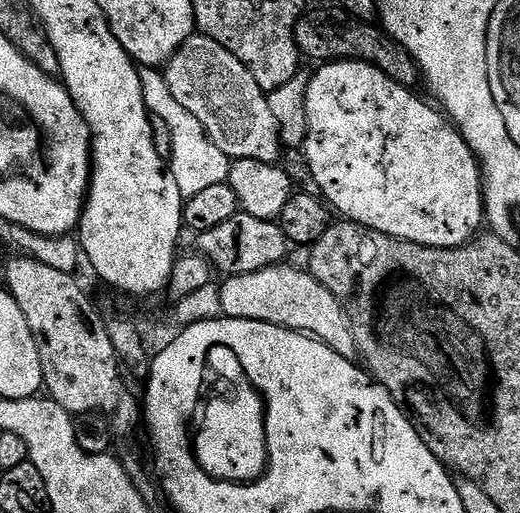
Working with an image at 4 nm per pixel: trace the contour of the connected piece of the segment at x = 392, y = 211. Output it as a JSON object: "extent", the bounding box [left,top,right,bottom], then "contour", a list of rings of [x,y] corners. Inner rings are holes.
{"extent":[305,61,485,249],"contour":[[[333,61],[320,64],[316,69],[319,70],[311,73],[311,82],[307,88],[307,98],[305,99],[307,108],[305,154],[307,153],[307,165],[311,168],[311,177],[315,180],[316,187],[314,186],[314,188],[322,194],[326,204],[340,218],[355,221],[373,231],[381,231],[385,235],[396,237],[398,241],[408,241],[434,249],[456,249],[459,245],[466,245],[468,241],[472,240],[482,230],[479,228],[484,228],[485,225],[483,179],[475,152],[467,146],[467,140],[461,136],[454,124],[434,104],[426,105],[418,97],[418,92],[397,83],[389,75],[380,71],[376,65],[370,65],[368,61]]]}

